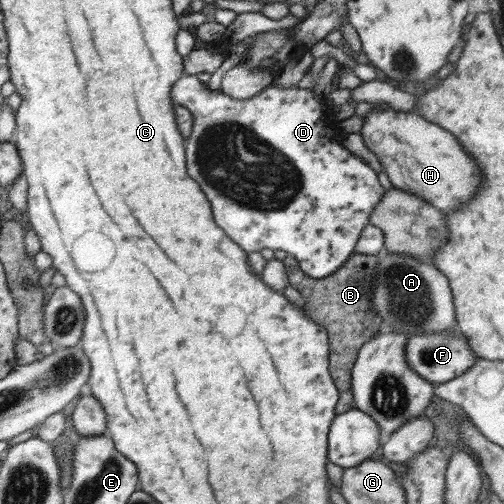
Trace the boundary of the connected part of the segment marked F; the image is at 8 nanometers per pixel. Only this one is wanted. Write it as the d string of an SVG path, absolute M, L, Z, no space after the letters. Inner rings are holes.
M445 329L445 331L437 331L437 333L433 331L411 335L405 342L405 361L408 362L408 366L419 377L423 377L432 384L441 384L462 376L467 370L470 370L470 366L474 364L476 358L477 356L469 348L467 340L456 329L454 332Z

